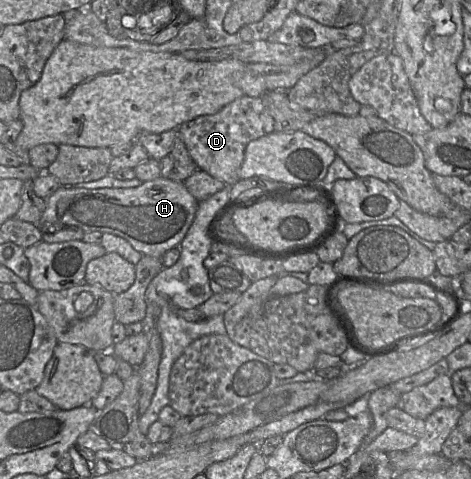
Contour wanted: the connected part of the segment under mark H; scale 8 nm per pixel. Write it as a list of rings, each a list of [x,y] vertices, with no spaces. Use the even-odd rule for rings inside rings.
[[[163,177],[142,182],[141,185],[132,188],[85,189],[60,186],[46,199],[46,208],[41,216],[40,224],[77,226],[84,232],[97,231],[114,234],[128,241],[143,255],[162,257],[168,250],[180,245],[193,223],[198,205],[199,202],[190,194],[183,182]]]

